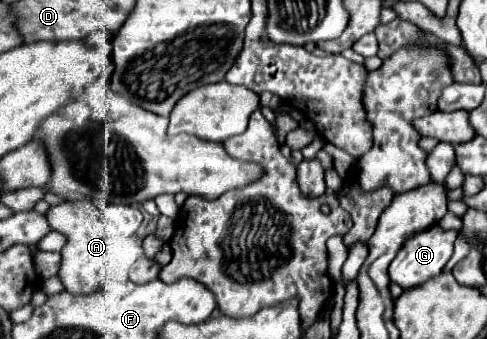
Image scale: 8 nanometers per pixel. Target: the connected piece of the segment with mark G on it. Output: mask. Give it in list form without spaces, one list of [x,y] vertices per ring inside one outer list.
[[[433,225],[427,231],[421,231],[421,233],[415,233],[413,237],[409,237],[403,243],[403,247],[399,249],[397,257],[389,265],[389,277],[391,277],[391,281],[399,283],[403,289],[411,289],[415,285],[425,283],[427,279],[439,275],[443,271],[445,263],[453,255],[453,245],[455,245],[457,233],[459,231],[453,231],[453,229],[447,231],[447,229],[441,229],[439,225]]]

